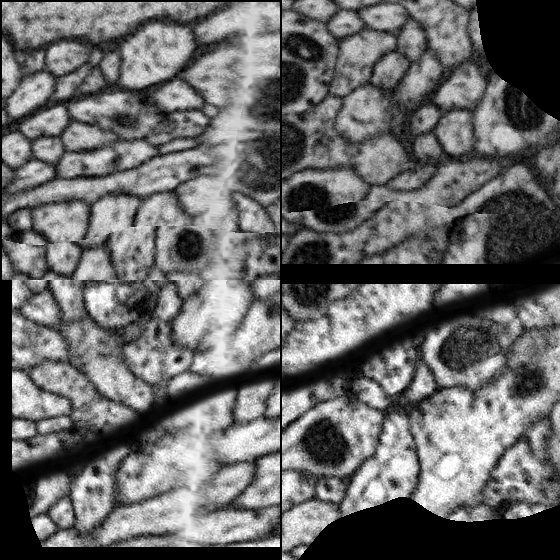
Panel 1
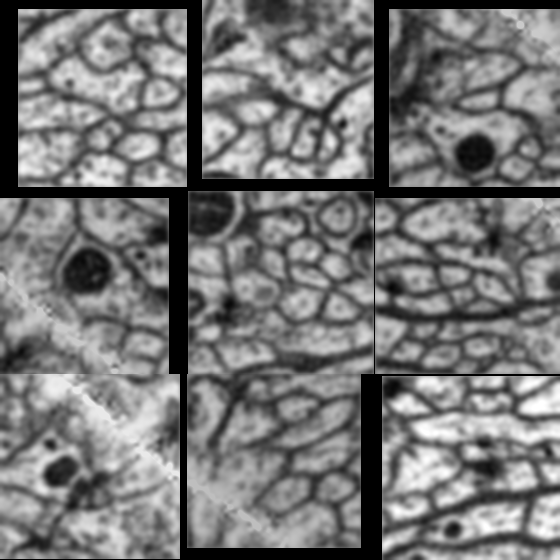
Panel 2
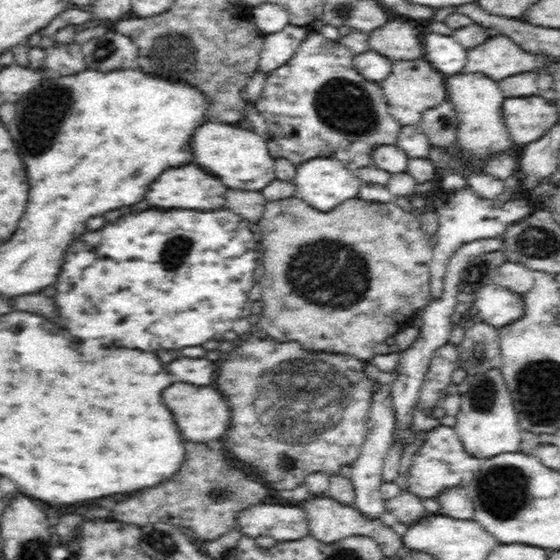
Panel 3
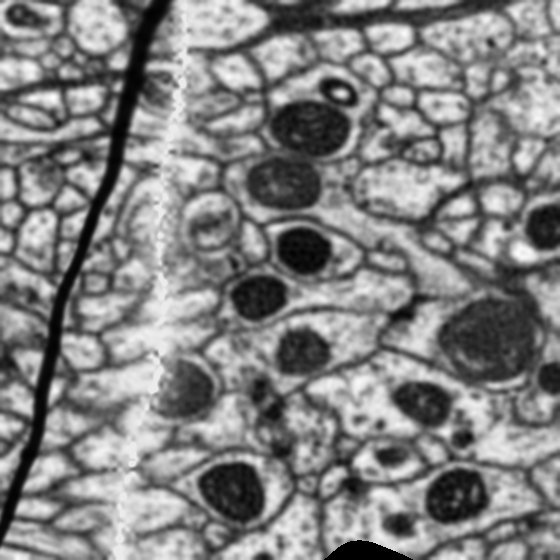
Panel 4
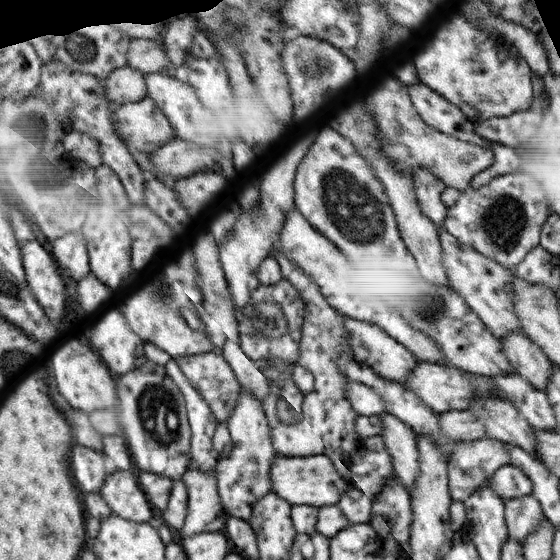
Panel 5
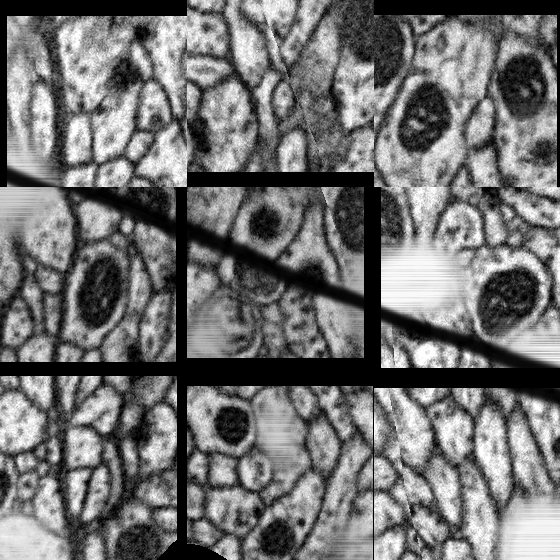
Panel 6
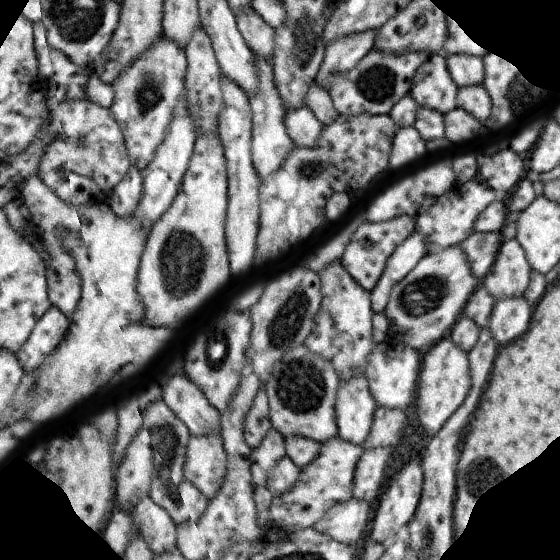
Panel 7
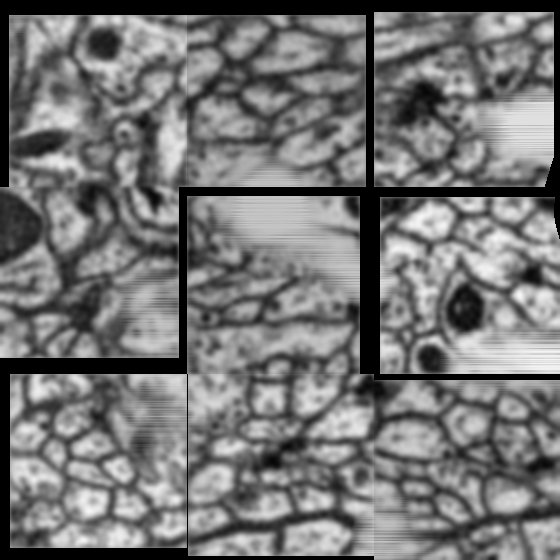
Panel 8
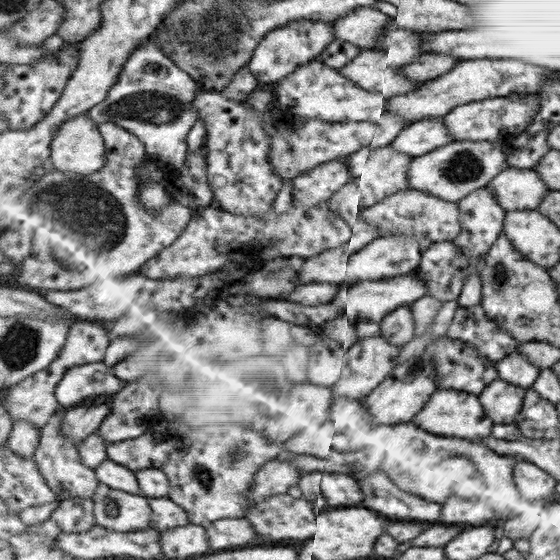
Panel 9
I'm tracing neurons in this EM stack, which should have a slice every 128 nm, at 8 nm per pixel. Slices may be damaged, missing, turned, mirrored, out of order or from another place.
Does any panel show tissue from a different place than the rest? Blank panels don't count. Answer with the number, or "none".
3

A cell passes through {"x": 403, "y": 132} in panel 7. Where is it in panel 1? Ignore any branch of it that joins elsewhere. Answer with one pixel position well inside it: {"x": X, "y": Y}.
{"x": 130, "y": 244}

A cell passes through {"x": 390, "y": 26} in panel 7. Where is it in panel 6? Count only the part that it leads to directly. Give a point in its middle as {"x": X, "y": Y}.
{"x": 284, "y": 527}

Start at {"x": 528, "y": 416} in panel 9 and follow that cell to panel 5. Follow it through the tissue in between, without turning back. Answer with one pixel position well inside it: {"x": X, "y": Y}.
{"x": 311, "y": 552}

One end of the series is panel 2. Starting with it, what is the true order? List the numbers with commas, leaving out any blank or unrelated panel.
2, 8, 9, 1, 4, 6, 5, 7

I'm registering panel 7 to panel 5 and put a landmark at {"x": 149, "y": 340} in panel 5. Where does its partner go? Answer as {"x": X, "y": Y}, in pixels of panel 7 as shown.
{"x": 375, "y": 338}

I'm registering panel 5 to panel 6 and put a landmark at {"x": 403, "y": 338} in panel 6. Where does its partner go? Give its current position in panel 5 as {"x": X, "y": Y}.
{"x": 429, "y": 340}

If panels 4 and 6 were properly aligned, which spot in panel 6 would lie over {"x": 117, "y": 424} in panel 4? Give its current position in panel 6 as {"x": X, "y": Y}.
{"x": 423, "y": 394}

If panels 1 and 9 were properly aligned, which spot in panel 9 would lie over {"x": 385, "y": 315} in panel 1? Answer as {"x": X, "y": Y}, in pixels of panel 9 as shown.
{"x": 230, "y": 232}

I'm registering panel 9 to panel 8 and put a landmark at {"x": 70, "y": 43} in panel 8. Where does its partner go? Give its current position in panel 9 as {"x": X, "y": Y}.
{"x": 150, "y": 13}

